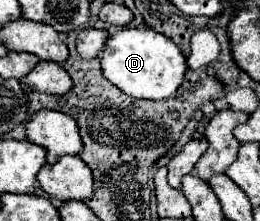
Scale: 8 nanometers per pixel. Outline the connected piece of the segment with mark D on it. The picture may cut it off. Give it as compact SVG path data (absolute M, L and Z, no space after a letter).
M151 28L117 30L107 38L99 60L103 76L131 98L149 98L149 100L169 98L181 86L183 74L187 70L185 56L177 48L177 44Z

